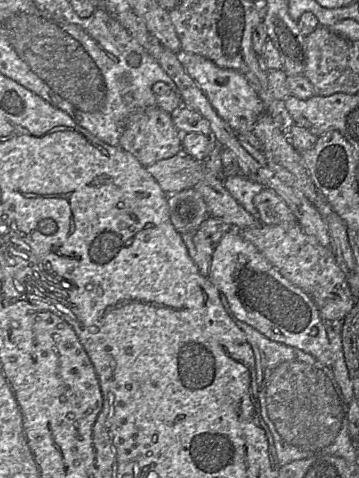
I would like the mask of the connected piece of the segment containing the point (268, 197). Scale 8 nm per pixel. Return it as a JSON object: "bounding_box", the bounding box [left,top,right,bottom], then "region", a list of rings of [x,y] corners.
{"bounding_box":[253,188,296,225],"region":[[[263,188],[253,199],[256,218],[264,225],[295,222],[296,218],[287,204],[271,189]]]}

